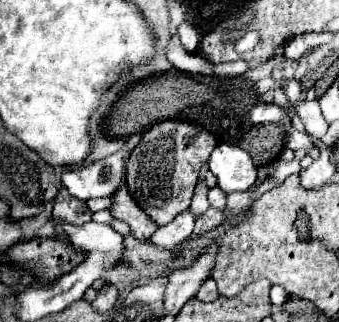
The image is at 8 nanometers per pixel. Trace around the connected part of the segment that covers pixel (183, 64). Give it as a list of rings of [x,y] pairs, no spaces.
[[[176,40],[168,44],[168,60],[174,64],[174,68],[186,72],[186,74],[214,74],[214,64],[208,62],[200,52],[188,52],[184,46],[180,46]]]

